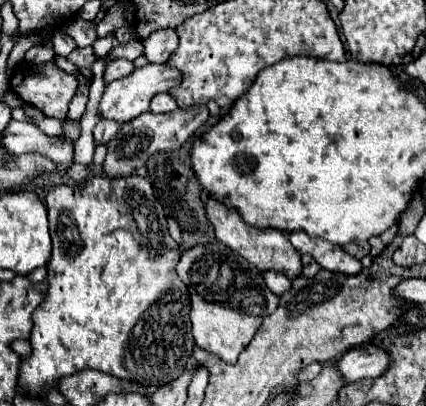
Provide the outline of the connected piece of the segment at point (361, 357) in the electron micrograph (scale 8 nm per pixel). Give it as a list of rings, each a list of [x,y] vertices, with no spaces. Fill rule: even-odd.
[[[378,344],[356,346],[338,360],[338,370],[346,382],[358,382],[362,378],[378,378],[390,368],[390,354]]]

